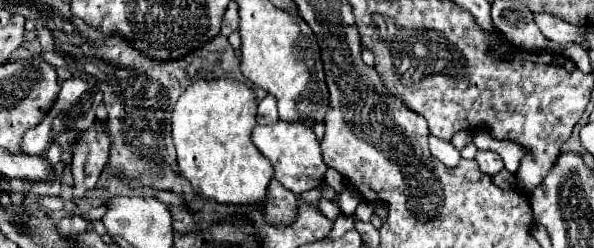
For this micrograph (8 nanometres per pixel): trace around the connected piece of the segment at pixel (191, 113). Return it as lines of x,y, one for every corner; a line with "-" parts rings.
196,80
178,98
172,112
172,138
178,152
178,172
190,182
192,190
204,200
218,204
260,204
266,198
268,184
272,180
272,164
252,144
250,134
256,126
256,98
254,92
236,80

